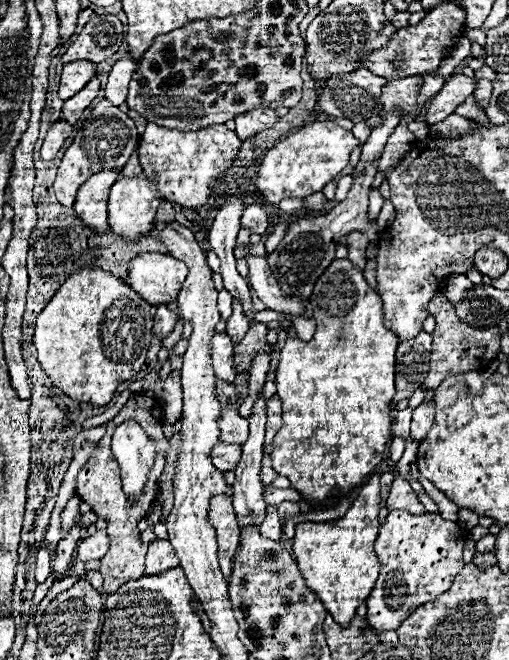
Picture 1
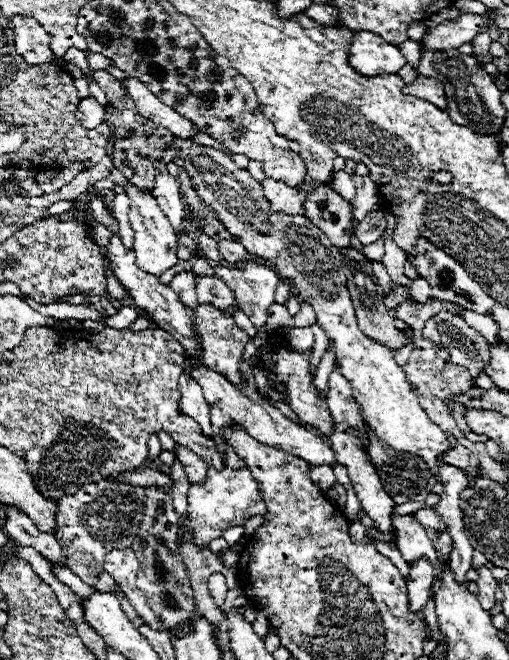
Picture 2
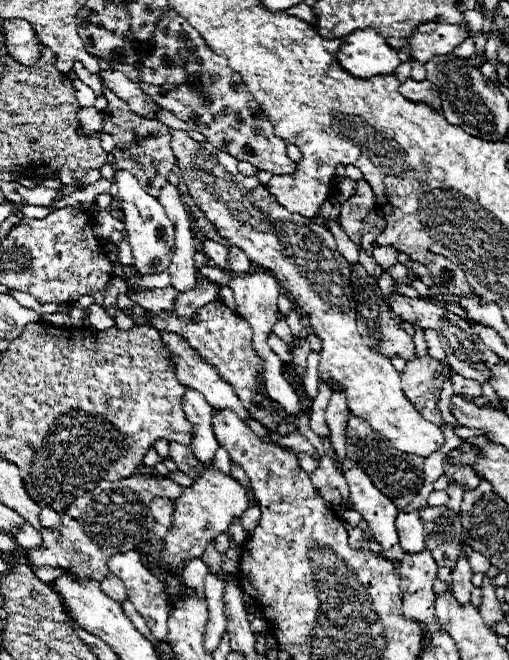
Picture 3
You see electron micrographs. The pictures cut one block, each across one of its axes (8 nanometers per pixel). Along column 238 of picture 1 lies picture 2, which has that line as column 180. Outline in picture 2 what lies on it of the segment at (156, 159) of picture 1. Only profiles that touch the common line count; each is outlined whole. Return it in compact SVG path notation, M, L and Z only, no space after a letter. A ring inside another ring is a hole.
M176 138L176 148L186 162L184 168L192 178L192 186L196 188L200 198L212 206L228 232L240 238L240 244L252 256L270 262L280 274L280 278L284 278L296 290L302 302L312 304L318 316L318 326L326 332L330 340L336 342L336 362L340 366L342 376L350 380L352 396L362 406L362 416L366 418L368 426L390 448L422 456L424 462L430 466L432 474L438 476L438 482L442 482L444 492L440 494L440 502L434 504L432 510L436 510L438 518L446 524L448 534L452 536L450 568L458 582L466 582L464 574L470 570L474 548L464 534L458 496L468 486L468 474L446 462L438 464L438 456L450 448L446 434L426 416L424 408L418 404L418 396L414 394L412 384L406 380L404 368L398 366L394 360L394 352L362 334L354 316L350 292L346 288L346 276L342 272L342 254L338 252L338 248L332 246L332 242L322 234L322 230L318 230L308 218L300 214L286 216L270 212L270 204L264 198L260 182L256 182L246 168L236 166L228 154L180 138Z

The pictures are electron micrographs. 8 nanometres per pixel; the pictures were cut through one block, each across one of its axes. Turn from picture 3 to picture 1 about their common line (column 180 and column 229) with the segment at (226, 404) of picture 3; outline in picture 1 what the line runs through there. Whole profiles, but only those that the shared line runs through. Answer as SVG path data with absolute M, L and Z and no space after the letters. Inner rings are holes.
M216 334L214 336L214 348L212 348L212 360L216 368L216 378L222 382L234 382L234 344L228 338L228 334Z

